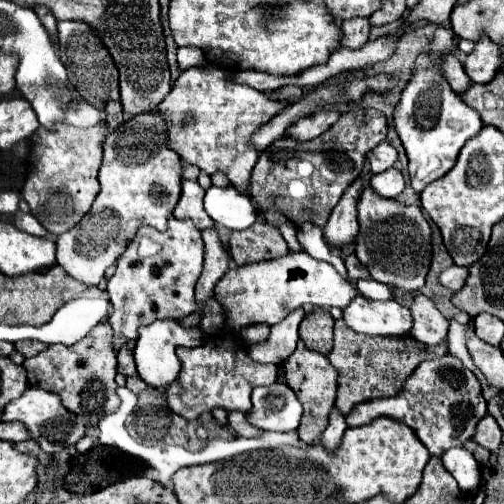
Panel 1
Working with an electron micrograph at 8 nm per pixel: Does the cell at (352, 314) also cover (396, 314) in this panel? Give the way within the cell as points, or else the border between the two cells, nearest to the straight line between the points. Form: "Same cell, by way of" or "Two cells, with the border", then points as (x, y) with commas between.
Same cell, by way of (395, 313)

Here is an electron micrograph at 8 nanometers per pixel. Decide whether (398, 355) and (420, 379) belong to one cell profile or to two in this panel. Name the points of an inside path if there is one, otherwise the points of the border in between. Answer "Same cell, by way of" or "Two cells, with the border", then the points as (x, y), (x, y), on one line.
Two cells, with the border (346, 416), (360, 403), (397, 395), (401, 391), (404, 381), (410, 377), (420, 363), (434, 360), (447, 354)

